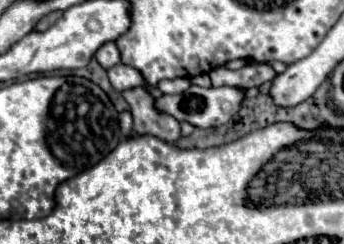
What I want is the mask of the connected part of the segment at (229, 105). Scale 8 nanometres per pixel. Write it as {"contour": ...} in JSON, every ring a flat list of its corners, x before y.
{"contour":[[191,85,181,95,163,95,157,99,157,107,177,121,189,121,195,127,219,127,227,123,245,99,241,87,197,87]]}

